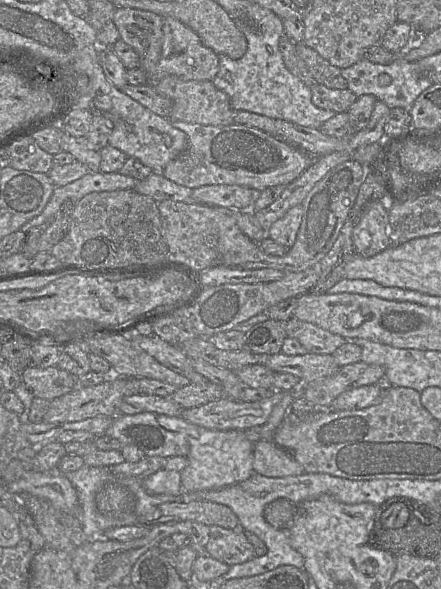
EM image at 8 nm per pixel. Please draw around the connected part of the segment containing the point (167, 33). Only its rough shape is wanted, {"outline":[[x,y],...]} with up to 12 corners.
{"outline":[[162,18],[159,67],[213,81],[218,55],[188,26]]}

